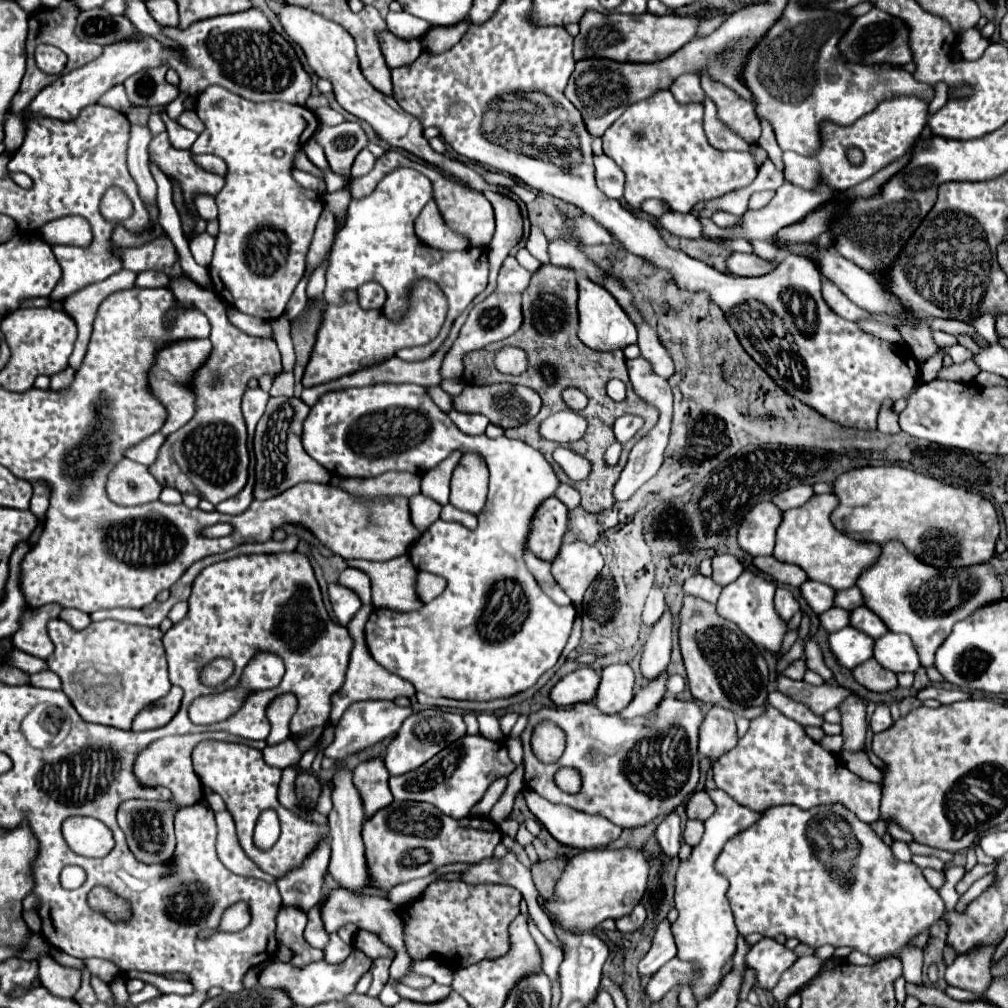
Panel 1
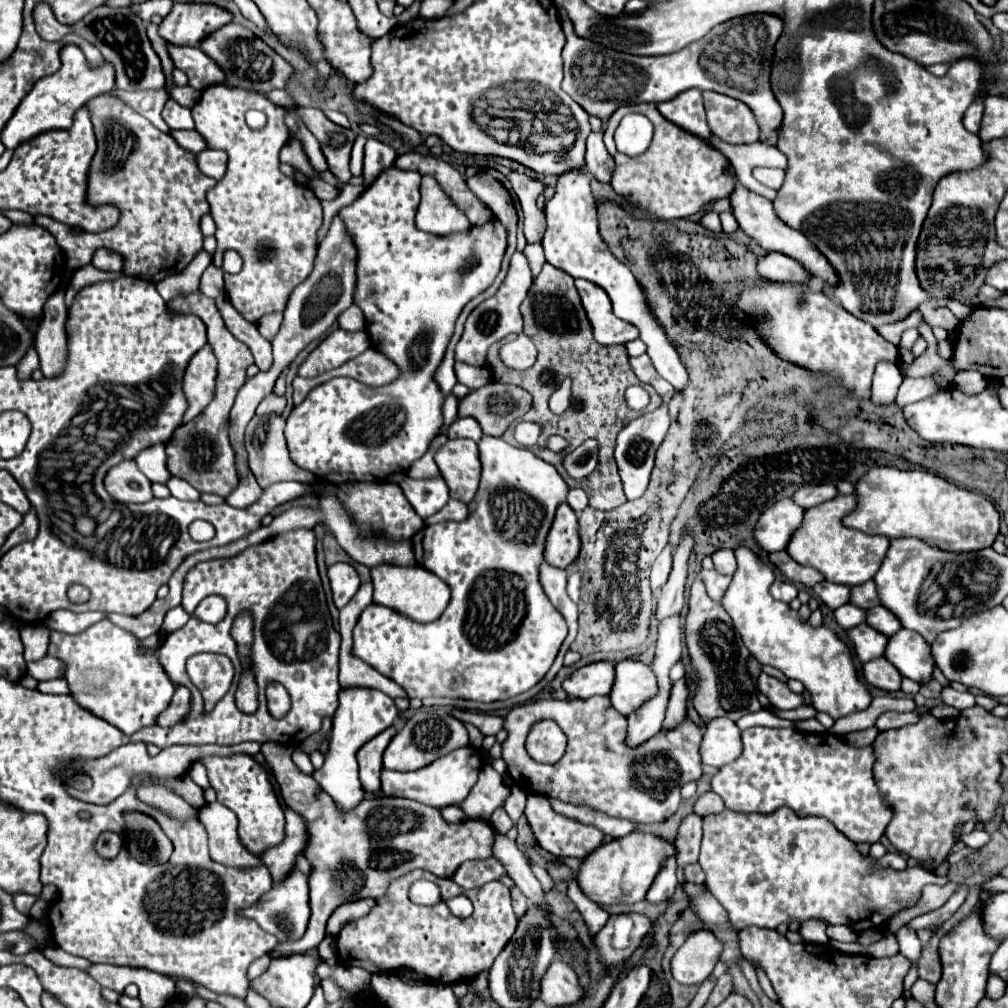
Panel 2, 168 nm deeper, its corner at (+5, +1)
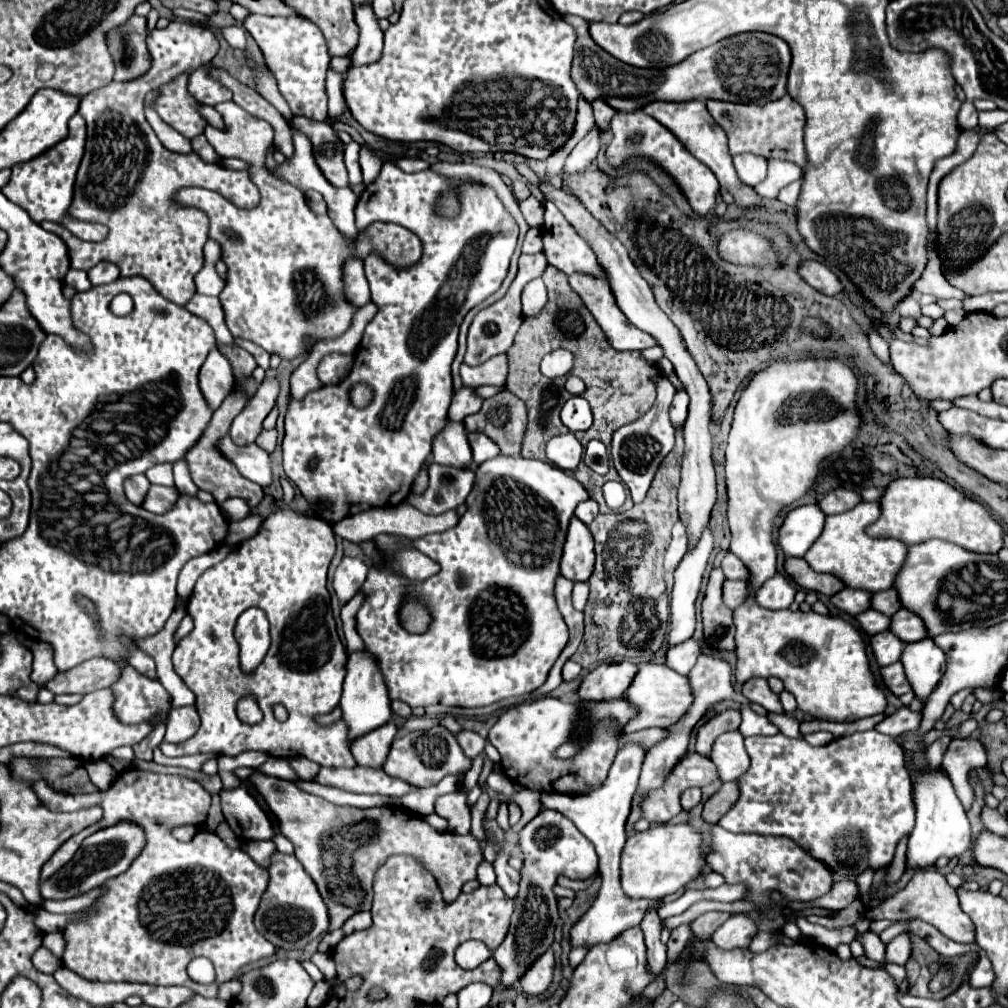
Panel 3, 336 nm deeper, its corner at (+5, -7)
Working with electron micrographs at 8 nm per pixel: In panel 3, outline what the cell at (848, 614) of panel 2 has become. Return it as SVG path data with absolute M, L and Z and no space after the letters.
M868 609L866 613L860 613L858 617L858 623L860 623L860 629L868 635L876 635L876 633L882 633L886 629L890 629L890 617L880 613L880 611L874 611L874 609Z

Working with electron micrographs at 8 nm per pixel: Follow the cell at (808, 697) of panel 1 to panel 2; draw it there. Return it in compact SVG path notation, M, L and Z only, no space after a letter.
M766 673L758 677L758 689L770 699L770 703L778 709L796 709L804 705L804 697L790 691L790 687Z

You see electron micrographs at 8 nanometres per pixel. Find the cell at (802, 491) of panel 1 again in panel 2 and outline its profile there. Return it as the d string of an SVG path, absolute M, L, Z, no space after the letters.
M806 485L792 495L792 501L798 503L800 507L808 509L808 507L814 507L818 503L824 503L824 501L836 497L836 493L838 491L834 485Z

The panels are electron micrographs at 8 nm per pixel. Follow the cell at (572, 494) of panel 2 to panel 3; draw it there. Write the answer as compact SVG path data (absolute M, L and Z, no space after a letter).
M588 499L588 501L584 501L584 503L580 503L580 505L576 507L576 517L578 517L580 521L584 521L586 525L590 525L596 515L598 515L598 503L592 501L592 499Z

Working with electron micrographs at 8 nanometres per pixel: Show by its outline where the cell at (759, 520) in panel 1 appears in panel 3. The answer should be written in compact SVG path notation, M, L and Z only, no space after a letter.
M818 505L792 509L780 529L778 543L788 557L802 557L824 531L826 515Z

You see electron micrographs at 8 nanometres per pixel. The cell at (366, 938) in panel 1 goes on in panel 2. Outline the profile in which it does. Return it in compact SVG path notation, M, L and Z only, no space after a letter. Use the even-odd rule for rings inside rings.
M416 869L414 873L400 877L398 881L392 881L386 895L376 899L376 907L366 917L346 923L346 927L340 931L340 935L336 939L338 961L342 965L362 967L370 973L394 973L398 969L414 969L414 971L424 973L428 979L434 979L436 983L448 985L448 983L464 981L466 977L474 977L474 973L480 973L482 969L490 969L494 959L498 957L498 953L508 945L510 937L514 935L516 925L518 925L518 919L510 905L510 891L500 881L492 881L482 887L466 891L466 889L458 887L452 879L442 879L442 877L436 877L422 869L420 871ZM418 879L428 879L440 887L440 901L436 905L416 905L410 901L410 897L408 897L410 885ZM456 895L466 895L472 901L474 913L470 917L462 919L462 917L452 915L446 901Z

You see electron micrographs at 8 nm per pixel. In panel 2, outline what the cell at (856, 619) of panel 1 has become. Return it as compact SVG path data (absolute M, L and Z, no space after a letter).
M880 605L866 611L866 623L868 623L872 629L880 631L882 635L886 635L886 637L890 637L890 635L894 635L898 629L902 629L902 625L898 625L898 619L896 619L888 609L882 609Z

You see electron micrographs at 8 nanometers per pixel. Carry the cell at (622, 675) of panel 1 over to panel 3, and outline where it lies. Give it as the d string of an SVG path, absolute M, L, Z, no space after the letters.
M644 663L640 667L626 697L630 697L630 701L638 707L638 717L626 725L626 729L624 729L626 733L628 731L634 733L640 729L648 729L648 727L670 727L688 713L688 709L694 701L694 693L692 693L688 677L672 671L666 665L656 665L656 663Z

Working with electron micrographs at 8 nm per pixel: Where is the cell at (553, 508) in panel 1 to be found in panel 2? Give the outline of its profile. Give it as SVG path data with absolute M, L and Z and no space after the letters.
M562 503L556 509L554 523L546 535L544 561L548 561L554 567L566 569L578 557L578 549L578 517L566 503Z

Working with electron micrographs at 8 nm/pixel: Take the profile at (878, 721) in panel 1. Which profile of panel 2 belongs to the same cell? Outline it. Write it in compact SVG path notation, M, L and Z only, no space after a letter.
M890 711L890 713L882 713L878 719L876 719L876 727L878 727L878 731L888 731L888 729L898 729L898 727L902 727L902 725L908 725L908 723L914 723L914 721L918 721L918 713L914 713L914 711L910 711L910 713L894 713L894 711Z

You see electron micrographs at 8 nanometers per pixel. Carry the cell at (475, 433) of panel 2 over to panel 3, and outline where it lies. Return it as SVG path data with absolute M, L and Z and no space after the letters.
M470 433L468 439L470 439L470 447L472 447L472 459L476 465L482 465L484 461L500 455L500 447L484 433Z

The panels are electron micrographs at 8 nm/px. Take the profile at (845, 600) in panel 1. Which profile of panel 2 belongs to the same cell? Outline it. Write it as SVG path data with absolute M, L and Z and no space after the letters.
M866 581L862 585L856 585L850 589L850 603L860 607L860 609L870 609L878 605L878 595L876 595L876 585L874 581Z

